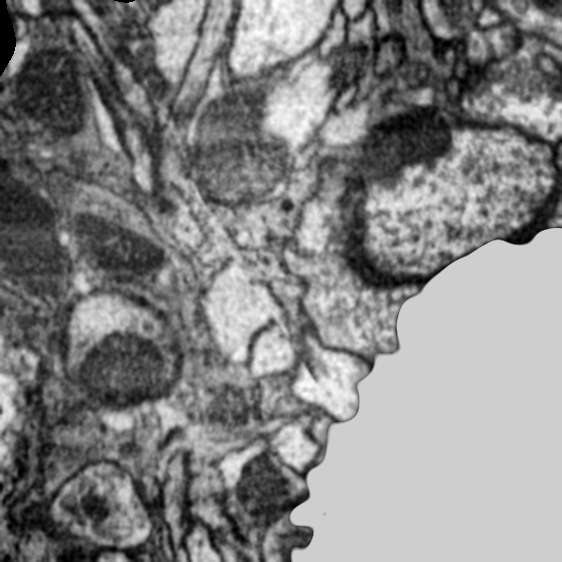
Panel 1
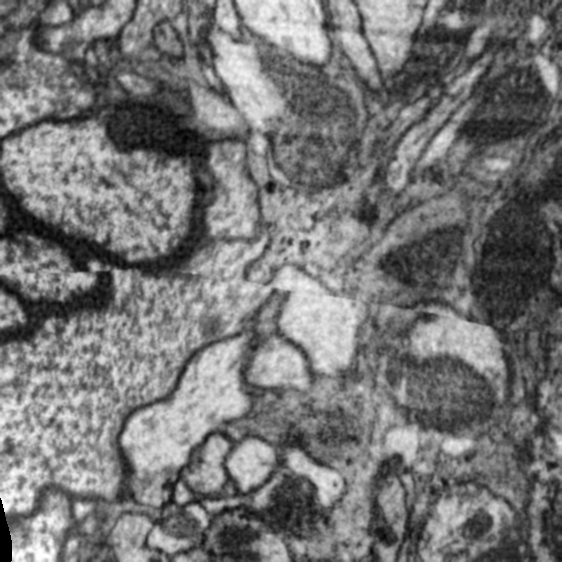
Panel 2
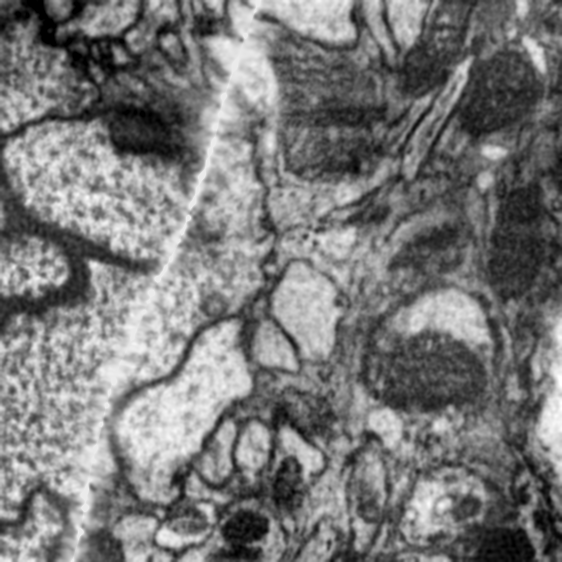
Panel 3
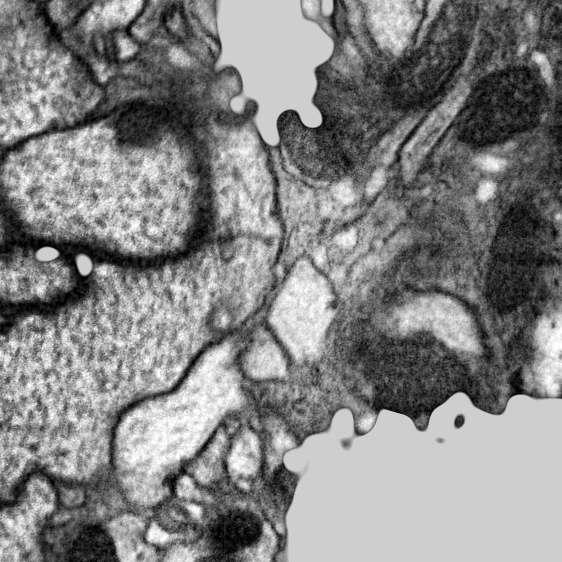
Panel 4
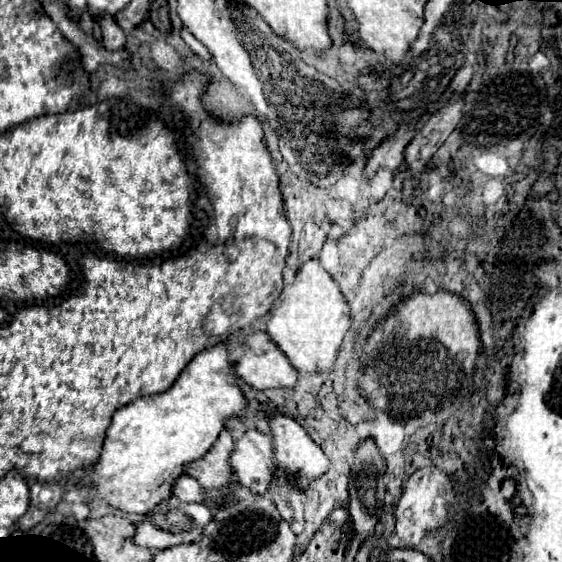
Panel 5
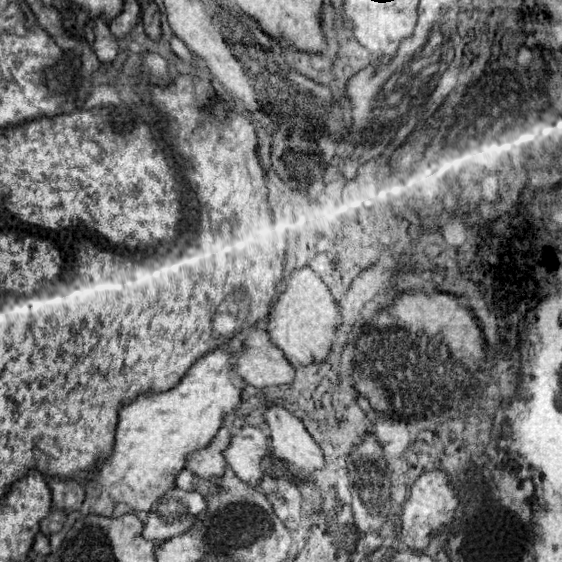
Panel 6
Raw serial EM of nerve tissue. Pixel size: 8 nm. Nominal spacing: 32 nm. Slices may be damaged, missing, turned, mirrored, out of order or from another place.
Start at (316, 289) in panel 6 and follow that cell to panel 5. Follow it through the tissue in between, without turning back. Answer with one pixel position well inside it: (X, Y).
(312, 316)

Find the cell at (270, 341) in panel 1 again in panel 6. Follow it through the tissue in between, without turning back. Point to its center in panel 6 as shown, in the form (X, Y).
(264, 366)

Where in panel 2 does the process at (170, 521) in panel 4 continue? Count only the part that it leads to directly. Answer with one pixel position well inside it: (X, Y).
(181, 527)

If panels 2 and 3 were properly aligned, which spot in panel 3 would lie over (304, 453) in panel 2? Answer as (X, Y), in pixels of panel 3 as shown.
(295, 437)

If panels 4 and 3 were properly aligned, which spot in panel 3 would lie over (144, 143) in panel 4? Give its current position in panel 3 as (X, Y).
(133, 150)

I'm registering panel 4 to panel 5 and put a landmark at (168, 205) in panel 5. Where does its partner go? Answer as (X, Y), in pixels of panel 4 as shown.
(167, 203)

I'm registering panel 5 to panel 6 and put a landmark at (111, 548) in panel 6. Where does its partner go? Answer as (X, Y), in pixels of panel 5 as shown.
(91, 547)

